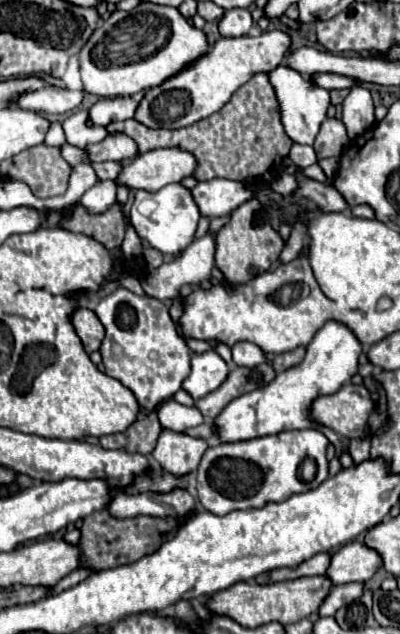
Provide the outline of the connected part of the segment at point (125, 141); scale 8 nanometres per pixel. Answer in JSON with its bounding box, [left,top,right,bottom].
[85,134,139,162]

